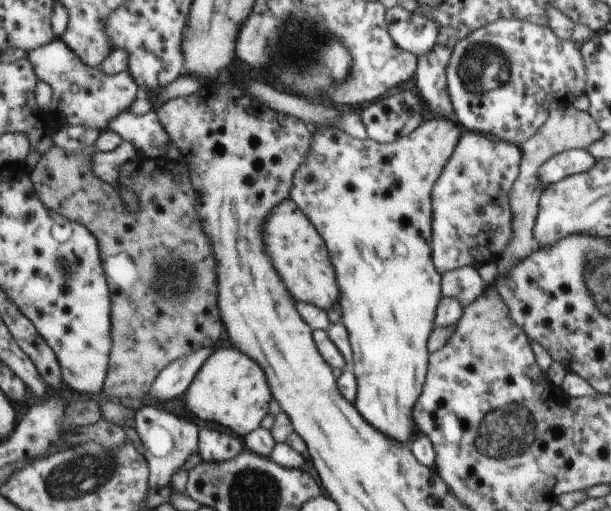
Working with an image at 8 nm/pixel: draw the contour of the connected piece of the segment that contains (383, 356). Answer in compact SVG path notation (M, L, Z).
M438 116L429 118L423 125L407 134L406 137L400 137L396 142L391 143L379 143L368 138L357 139L336 127L322 127L314 135L312 154L308 154L308 162L304 162L304 166L300 166L300 174L296 174L296 190L292 190L292 198L289 198L307 215L312 226L323 238L335 270L335 277L340 290L338 303L342 311L341 323L347 330L353 358L351 371L356 383L356 400L354 400L356 410L360 410L360 414L364 414L364 418L368 418L368 422L372 422L372 426L376 426L376 430L380 430L388 438L403 445L408 445L417 435L413 423L413 407L422 392L424 382L426 382L429 356L427 345L430 334L435 327L435 310L438 308L439 301L442 300L441 274L435 269L432 260L432 188L437 179L440 178L445 165L452 158L453 151L462 133L462 129L451 118Z

